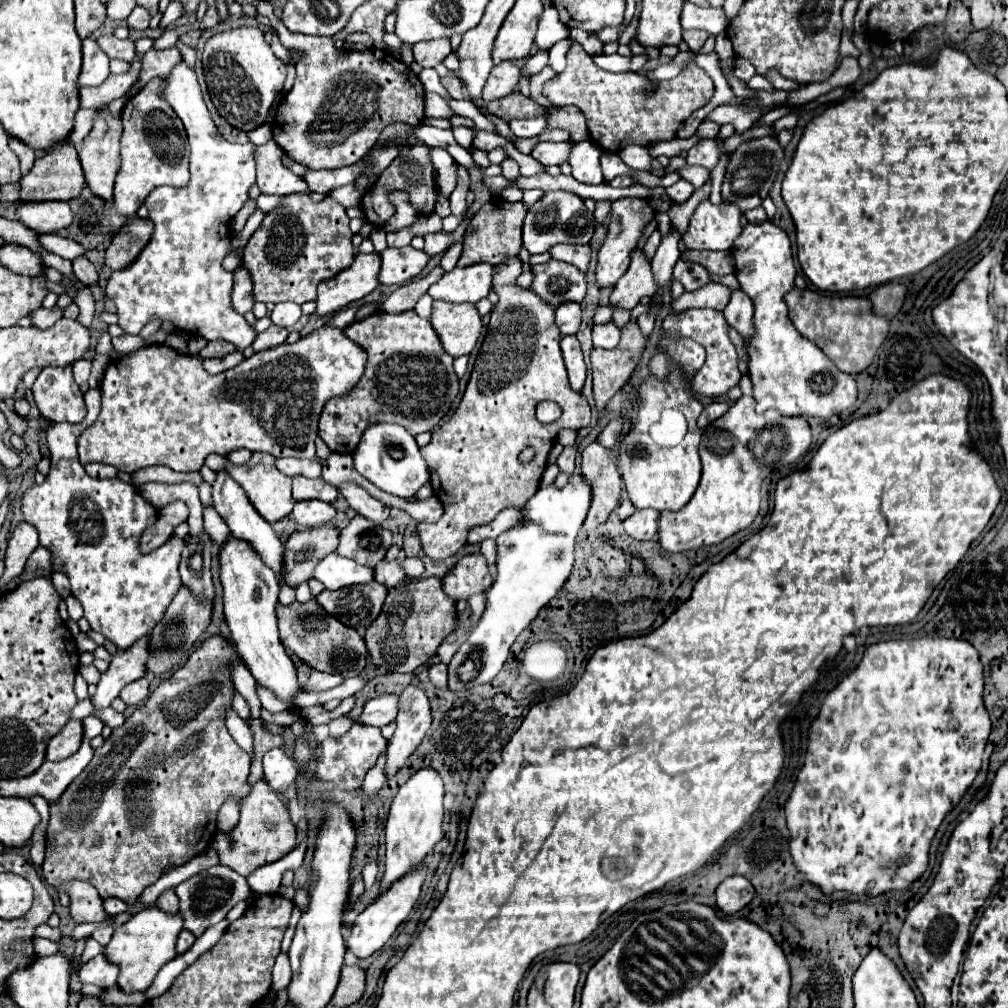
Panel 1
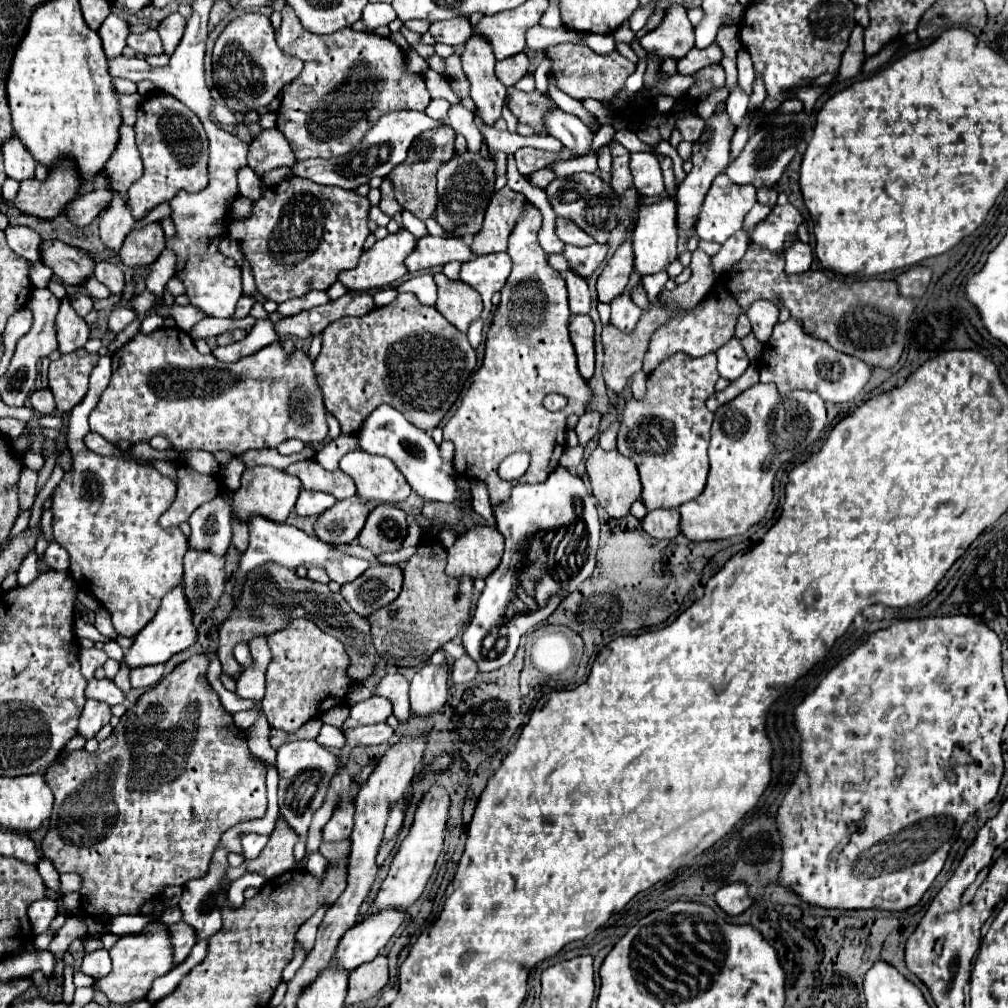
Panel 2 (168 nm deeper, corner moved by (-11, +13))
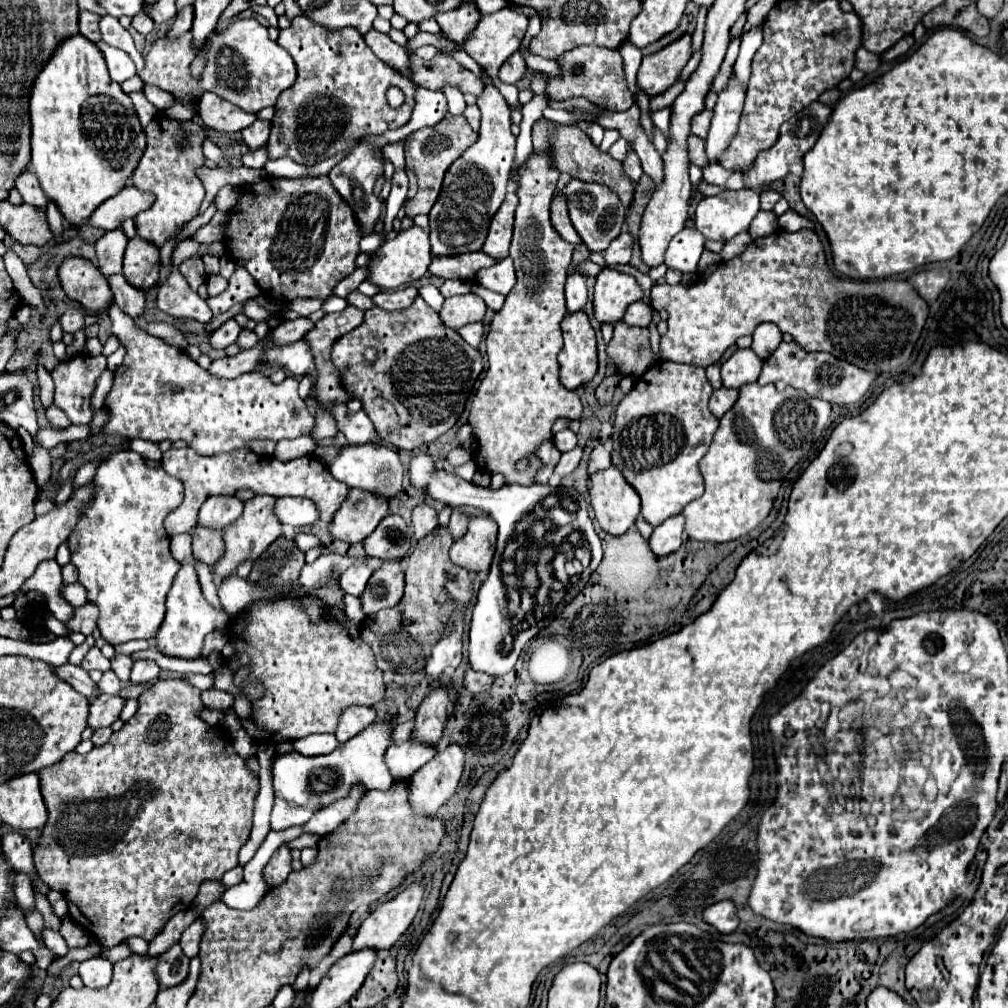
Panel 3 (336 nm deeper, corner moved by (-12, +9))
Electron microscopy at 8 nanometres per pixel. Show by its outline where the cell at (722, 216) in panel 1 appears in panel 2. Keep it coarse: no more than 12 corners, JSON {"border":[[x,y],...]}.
{"border":[[715,177],[695,223],[703,241],[725,243],[755,203],[753,185]]}

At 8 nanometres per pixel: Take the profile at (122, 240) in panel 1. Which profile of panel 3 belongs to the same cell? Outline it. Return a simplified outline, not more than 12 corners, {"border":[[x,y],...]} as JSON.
{"border":[[132,237],[124,277],[138,289],[158,281],[160,249]]}

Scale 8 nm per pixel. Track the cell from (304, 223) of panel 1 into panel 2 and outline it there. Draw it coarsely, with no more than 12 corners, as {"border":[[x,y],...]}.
{"border":[[287,177],[229,225],[259,293],[327,291],[371,233],[355,191]]}

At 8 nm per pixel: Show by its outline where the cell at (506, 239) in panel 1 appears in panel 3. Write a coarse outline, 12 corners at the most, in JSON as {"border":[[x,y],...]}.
{"border":[[506,193],[482,251],[508,257],[518,195]]}

